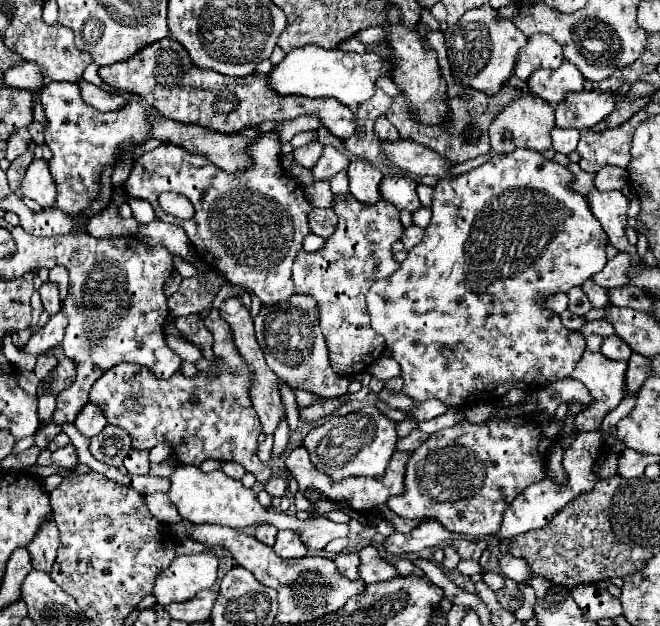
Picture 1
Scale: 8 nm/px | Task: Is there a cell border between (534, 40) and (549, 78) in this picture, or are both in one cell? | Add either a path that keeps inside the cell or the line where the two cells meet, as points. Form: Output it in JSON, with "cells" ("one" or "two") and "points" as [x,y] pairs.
{"cells":"two","points":[[524,82],[529,80],[533,71],[537,69],[556,69],[563,64],[564,60]]}

